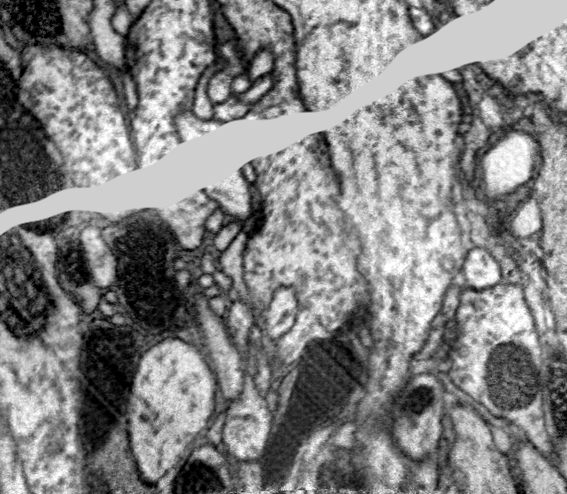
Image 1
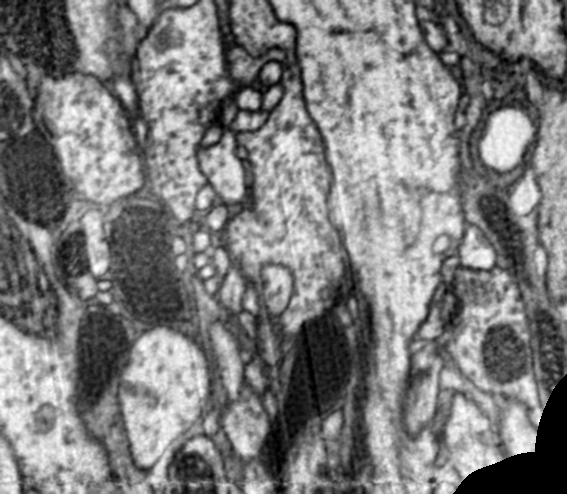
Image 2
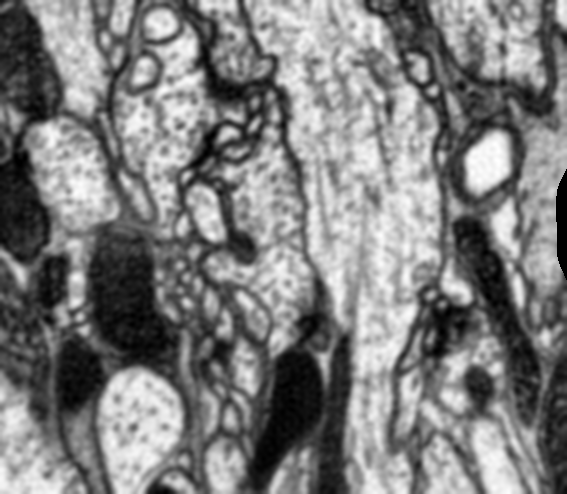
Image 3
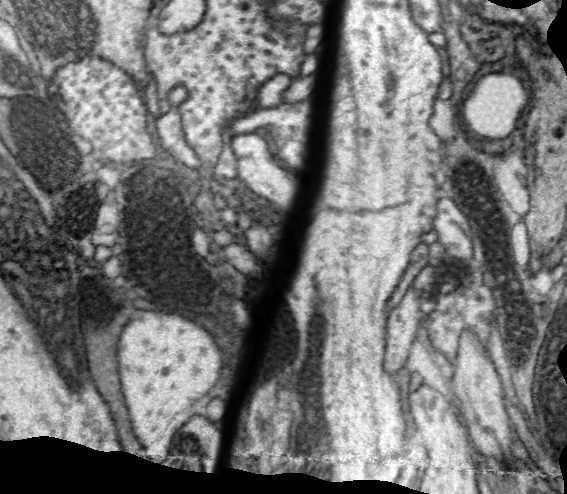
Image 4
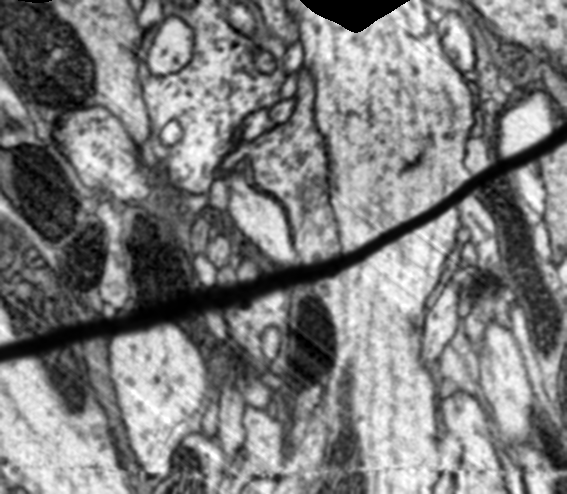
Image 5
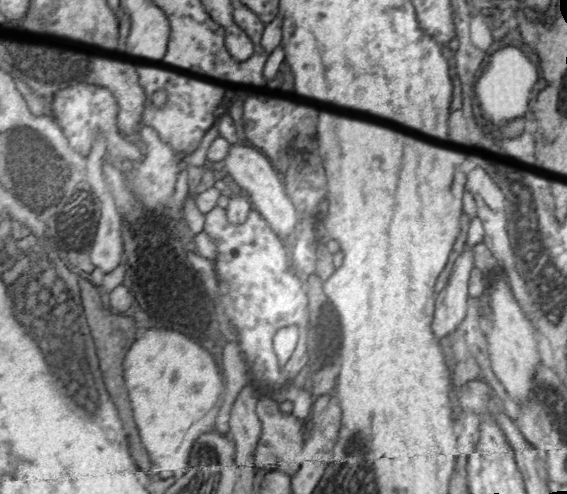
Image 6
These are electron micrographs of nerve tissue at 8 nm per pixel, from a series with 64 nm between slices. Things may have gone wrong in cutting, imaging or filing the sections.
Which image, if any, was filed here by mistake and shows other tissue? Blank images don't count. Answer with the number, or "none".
none

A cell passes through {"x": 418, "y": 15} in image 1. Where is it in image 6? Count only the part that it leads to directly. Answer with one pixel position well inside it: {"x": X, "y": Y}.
{"x": 435, "y": 14}

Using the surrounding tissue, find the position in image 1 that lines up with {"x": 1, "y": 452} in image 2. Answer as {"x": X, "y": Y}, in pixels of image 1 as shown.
{"x": 12, "y": 479}

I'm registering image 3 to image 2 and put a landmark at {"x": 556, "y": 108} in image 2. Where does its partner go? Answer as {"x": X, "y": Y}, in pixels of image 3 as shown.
{"x": 534, "y": 143}

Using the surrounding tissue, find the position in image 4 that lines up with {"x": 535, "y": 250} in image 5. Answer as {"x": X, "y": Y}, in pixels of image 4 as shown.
{"x": 515, "y": 250}

